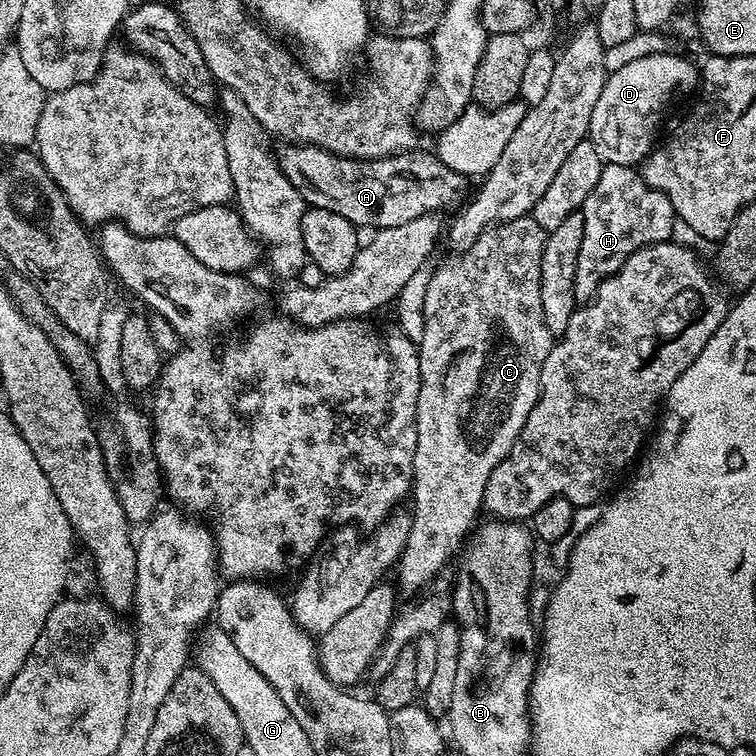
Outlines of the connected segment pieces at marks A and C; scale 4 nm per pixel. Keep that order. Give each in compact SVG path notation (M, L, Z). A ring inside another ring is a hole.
M285 143L281 148L284 149L278 152L280 168L306 204L342 214L342 218L346 218L356 227L394 227L405 225L422 215L443 213L443 208L450 207L463 194L466 184L466 178L462 174L450 170L450 166L443 164L431 151L395 152L393 156L383 156L377 160L352 160L348 156L339 156L313 144Z
M531 214L494 224L453 260L437 267L430 286L426 286L423 337L418 345L420 389L418 446L410 493L412 525L394 569L395 583L408 598L423 592L434 577L441 575L448 559L455 557L469 539L476 515L482 512L486 482L490 482L494 466L510 454L510 446L514 446L540 396L540 367L554 343L542 318L540 267L545 239L545 230Z

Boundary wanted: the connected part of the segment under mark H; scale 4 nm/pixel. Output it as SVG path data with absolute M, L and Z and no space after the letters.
M604 164L582 211L582 250L578 250L578 270L574 270L574 294L580 302L591 298L603 280L613 276L630 254L648 244L671 241L672 227L678 224L670 198L649 186L630 165Z

